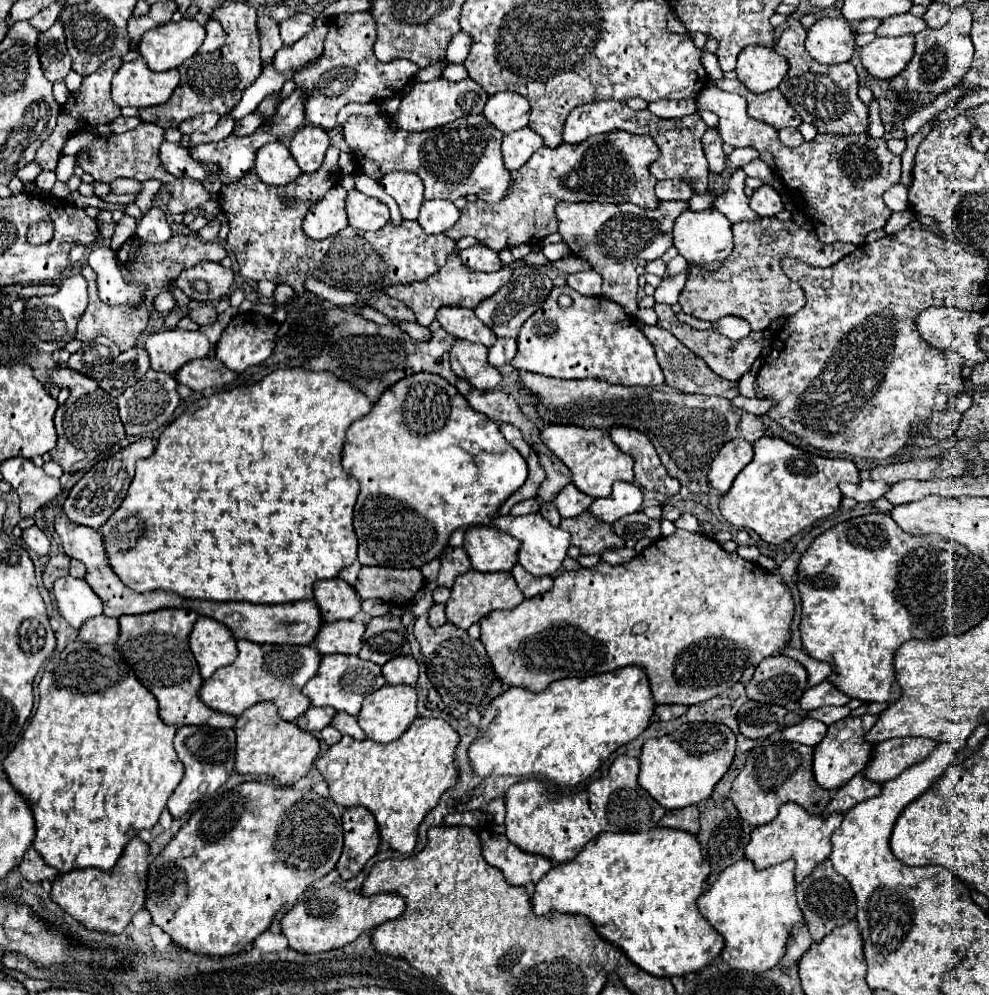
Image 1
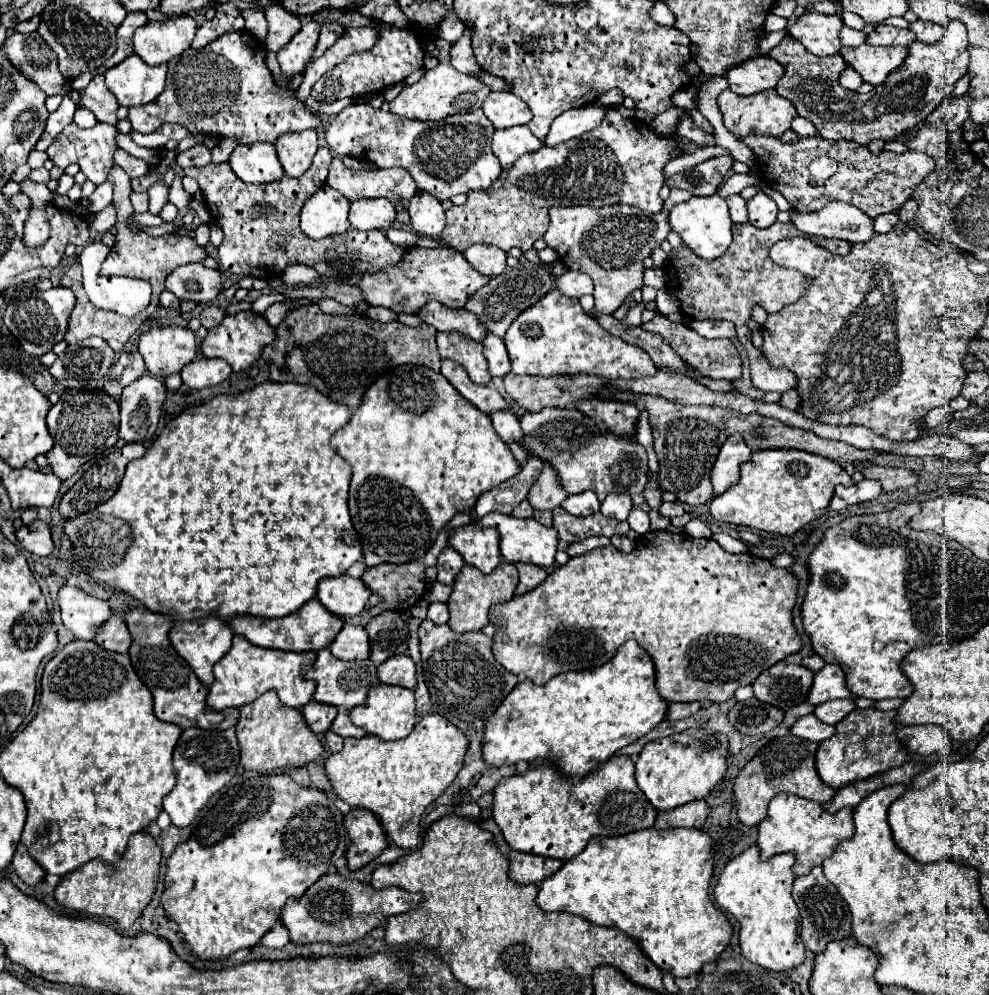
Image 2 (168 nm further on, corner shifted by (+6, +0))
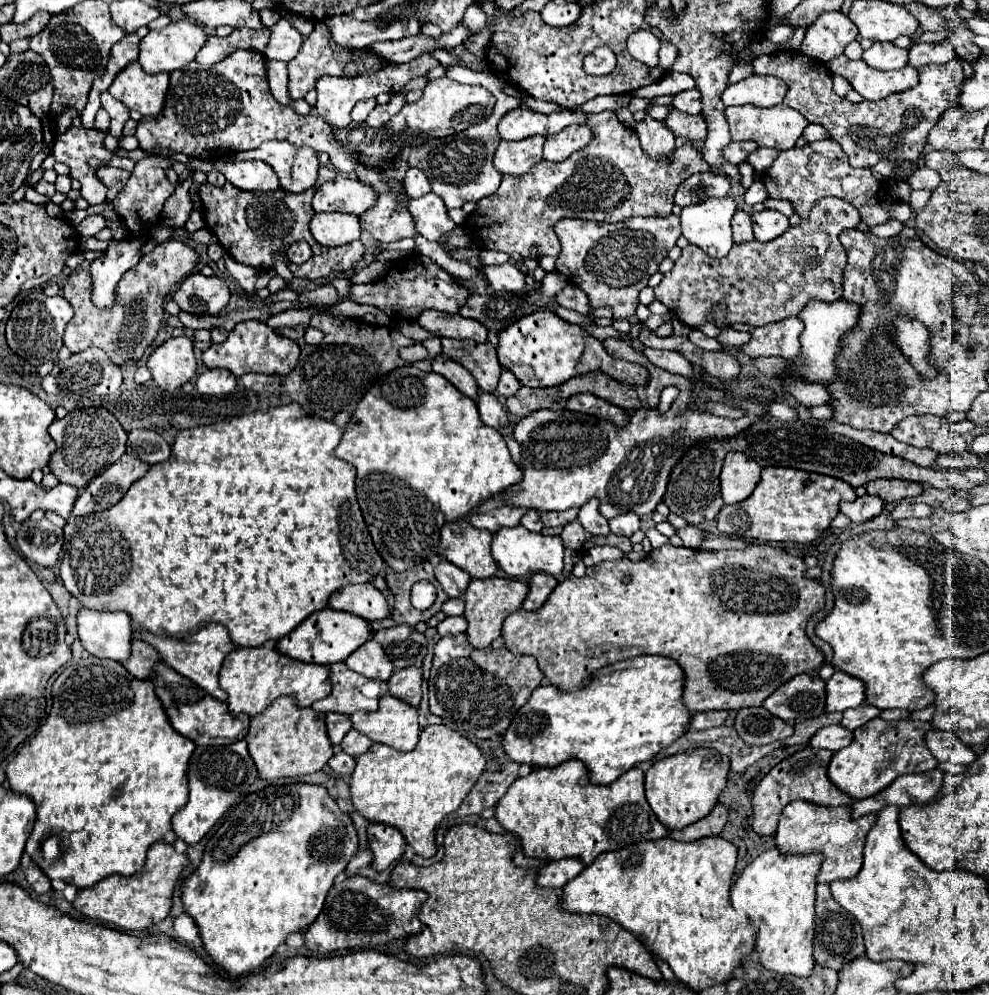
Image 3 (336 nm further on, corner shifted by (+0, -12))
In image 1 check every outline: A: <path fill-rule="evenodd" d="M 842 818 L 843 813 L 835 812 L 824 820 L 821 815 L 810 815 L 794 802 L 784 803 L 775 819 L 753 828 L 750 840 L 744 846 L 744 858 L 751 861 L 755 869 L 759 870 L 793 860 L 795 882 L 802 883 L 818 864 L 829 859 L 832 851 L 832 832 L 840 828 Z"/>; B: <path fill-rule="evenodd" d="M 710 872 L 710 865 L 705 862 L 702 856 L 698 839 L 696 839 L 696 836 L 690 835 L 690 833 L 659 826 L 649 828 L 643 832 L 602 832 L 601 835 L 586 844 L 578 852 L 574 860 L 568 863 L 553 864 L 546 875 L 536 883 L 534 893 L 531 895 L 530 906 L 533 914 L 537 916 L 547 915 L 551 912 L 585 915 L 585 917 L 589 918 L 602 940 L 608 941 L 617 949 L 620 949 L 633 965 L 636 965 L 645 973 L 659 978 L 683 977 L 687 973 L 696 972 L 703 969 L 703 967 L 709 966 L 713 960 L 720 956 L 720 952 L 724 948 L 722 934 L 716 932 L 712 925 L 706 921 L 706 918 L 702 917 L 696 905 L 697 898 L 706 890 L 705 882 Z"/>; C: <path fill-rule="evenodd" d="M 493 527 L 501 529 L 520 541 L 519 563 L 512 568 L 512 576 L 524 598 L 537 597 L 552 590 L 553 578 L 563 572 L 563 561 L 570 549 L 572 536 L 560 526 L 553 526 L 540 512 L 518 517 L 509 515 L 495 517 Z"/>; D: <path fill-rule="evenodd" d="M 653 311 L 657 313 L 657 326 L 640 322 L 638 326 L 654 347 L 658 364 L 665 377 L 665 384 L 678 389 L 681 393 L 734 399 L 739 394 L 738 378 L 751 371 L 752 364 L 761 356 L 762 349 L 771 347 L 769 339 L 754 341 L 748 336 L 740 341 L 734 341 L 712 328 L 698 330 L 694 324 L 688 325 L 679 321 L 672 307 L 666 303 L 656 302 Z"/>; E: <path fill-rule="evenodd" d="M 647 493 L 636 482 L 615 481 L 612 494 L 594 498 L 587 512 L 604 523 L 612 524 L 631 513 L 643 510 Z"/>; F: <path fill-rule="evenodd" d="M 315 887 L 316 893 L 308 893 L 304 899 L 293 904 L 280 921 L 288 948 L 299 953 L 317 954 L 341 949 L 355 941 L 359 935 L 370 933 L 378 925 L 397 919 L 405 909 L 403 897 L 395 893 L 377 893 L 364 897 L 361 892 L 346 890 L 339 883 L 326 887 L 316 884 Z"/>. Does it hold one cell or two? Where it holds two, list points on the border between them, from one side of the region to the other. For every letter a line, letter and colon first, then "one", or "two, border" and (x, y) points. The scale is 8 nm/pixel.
A: one
B: one
C: two, border (519, 564), (532, 574), (549, 575), (552, 578)
D: two, border (656, 326), (664, 328), (673, 334), (717, 374), (736, 382)
E: one
F: one

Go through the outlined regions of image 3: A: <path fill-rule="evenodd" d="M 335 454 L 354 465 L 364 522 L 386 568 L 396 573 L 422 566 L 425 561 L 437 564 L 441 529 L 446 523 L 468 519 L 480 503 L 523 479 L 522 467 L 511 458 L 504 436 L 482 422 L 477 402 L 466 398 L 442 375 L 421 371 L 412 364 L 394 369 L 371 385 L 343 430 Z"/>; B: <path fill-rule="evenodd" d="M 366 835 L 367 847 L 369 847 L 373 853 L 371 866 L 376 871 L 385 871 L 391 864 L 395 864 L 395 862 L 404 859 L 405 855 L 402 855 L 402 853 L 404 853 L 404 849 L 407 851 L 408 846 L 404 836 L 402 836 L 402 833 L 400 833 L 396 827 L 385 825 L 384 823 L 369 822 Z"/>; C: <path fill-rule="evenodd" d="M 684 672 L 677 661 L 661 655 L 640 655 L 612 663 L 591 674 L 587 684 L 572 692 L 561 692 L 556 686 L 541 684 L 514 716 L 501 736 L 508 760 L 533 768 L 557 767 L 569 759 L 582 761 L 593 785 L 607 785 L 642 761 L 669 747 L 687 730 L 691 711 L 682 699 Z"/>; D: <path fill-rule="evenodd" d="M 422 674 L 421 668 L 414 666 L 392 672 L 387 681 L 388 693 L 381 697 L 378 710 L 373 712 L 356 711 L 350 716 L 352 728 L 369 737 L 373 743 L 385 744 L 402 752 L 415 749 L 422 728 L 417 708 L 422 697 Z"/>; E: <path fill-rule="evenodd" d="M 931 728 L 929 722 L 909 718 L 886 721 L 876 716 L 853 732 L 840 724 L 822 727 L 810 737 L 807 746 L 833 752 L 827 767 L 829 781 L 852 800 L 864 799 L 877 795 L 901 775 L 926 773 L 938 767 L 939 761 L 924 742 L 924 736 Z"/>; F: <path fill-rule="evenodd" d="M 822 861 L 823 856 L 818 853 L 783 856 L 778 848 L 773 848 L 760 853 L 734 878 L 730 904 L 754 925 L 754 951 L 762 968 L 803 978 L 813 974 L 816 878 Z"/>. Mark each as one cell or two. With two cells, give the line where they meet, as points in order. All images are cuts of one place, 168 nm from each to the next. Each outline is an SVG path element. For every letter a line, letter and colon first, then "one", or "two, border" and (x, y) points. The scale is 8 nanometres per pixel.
A: one
B: one
C: one
D: two, border (387, 693), (397, 696), (416, 707)
E: two, border (853, 732), (851, 741), (846, 746), (833, 752)
F: one

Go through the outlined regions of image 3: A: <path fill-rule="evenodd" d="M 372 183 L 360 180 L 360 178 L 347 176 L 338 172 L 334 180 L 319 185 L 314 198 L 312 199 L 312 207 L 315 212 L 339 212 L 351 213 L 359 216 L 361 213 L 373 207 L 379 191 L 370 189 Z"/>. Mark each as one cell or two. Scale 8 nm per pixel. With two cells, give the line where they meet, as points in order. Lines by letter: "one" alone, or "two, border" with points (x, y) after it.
A: one

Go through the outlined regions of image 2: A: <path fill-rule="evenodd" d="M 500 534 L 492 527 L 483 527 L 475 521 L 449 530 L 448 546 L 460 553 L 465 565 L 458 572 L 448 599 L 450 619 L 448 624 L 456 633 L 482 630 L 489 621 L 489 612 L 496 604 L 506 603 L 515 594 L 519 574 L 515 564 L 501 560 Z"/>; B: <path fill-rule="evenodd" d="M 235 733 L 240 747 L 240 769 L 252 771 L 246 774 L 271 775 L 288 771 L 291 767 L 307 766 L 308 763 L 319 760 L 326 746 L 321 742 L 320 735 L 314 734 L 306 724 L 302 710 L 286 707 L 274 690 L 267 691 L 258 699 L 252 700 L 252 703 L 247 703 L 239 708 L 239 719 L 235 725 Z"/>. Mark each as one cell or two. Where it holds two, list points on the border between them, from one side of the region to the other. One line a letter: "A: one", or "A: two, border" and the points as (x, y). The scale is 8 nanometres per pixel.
A: two, border (502, 561), (488, 573), (471, 564), (465, 564)
B: one

